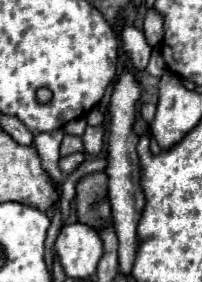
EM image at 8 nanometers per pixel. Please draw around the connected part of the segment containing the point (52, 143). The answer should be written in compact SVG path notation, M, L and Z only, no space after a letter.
M56 130L52 134L44 132L44 134L38 134L34 138L34 146L36 146L38 154L40 154L42 168L50 176L50 180L54 182L54 186L62 186L62 182L64 182L64 174L58 168L62 138L64 138L64 130Z

